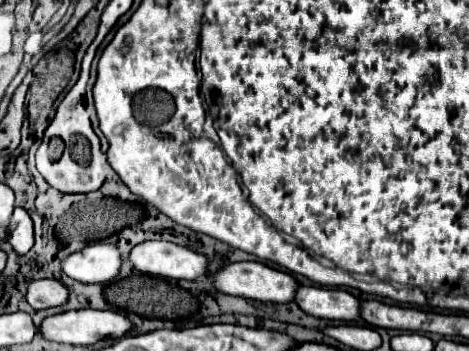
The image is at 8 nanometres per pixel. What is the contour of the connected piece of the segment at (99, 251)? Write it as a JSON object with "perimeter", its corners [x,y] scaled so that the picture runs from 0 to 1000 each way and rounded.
{"perimeter":[[[192,692],[132,744],[132,778],[175,806],[235,806],[256,772],[247,698]]]}

